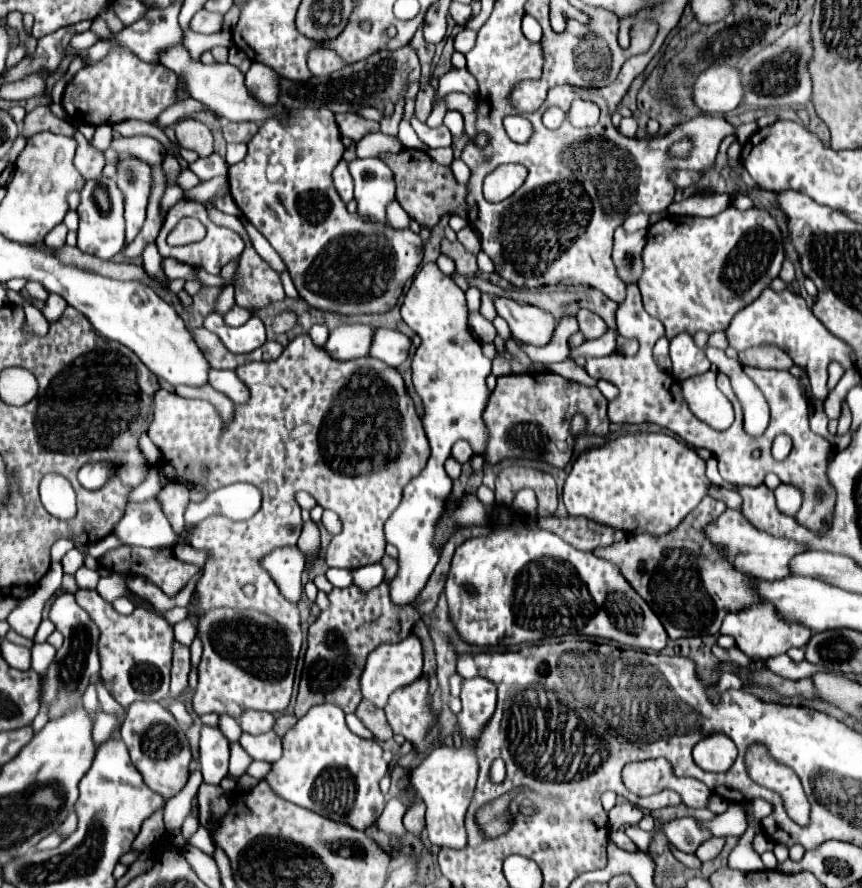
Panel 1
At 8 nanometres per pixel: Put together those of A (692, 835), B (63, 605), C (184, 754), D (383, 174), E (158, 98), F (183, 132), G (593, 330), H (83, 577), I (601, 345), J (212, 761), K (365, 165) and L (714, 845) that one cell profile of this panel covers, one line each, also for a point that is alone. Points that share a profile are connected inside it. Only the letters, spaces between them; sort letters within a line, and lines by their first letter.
A
B
C
D K
E
F
G
H
I
J
L

